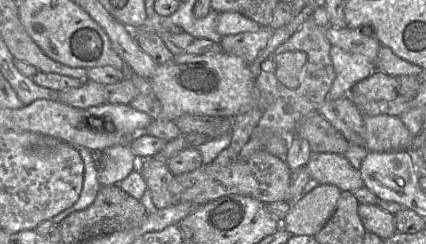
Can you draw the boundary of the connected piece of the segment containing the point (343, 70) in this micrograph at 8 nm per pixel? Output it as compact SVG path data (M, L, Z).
M331 45L329 53L335 71L335 79L326 100L349 96L351 88L357 82L370 76L376 70L374 63L363 55L348 53L335 45Z

